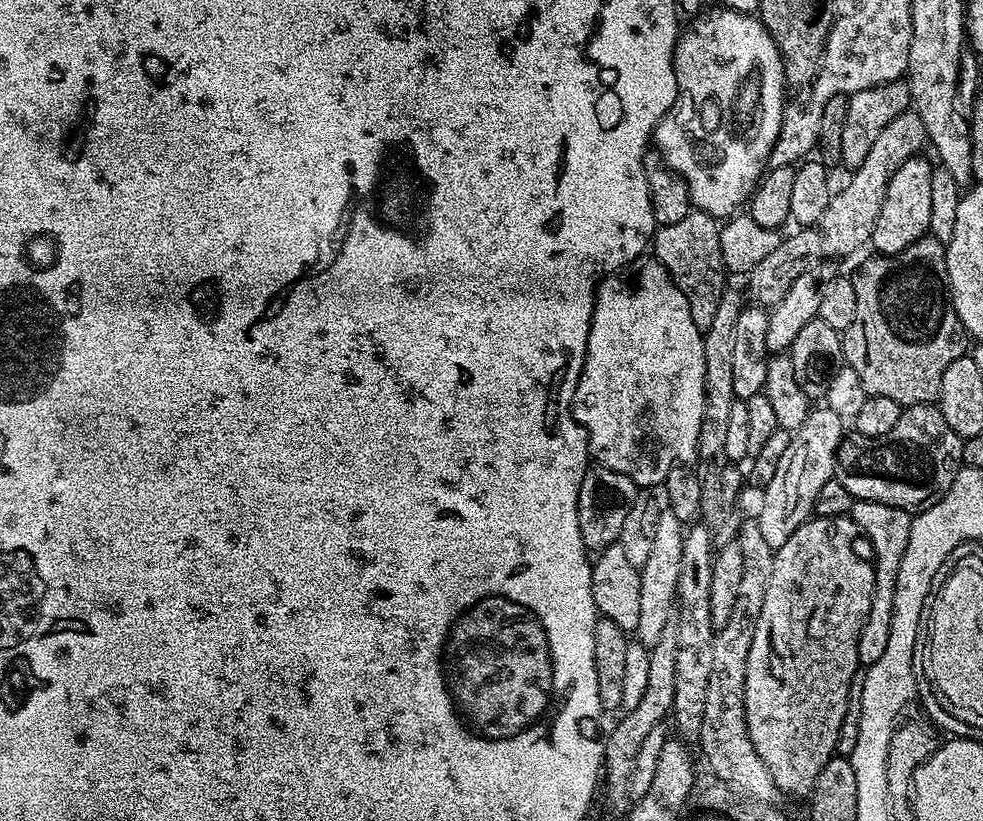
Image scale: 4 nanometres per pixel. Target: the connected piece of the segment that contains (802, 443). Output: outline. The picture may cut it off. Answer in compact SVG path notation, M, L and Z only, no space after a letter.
M826 406L819 407L818 409L816 407L811 409L805 422L802 422L802 426L792 433L791 442L786 446L785 453L779 458L778 467L774 470L774 476L761 493L762 502L759 512L756 513L756 519L759 522L761 535L763 535L766 544L774 552L790 538L790 535L798 526L804 524L811 517L819 491L835 475L836 448L843 440L846 424L841 416L834 413L834 411Z

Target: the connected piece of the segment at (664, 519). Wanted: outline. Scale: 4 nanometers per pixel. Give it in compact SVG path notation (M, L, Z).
M661 510L658 514L658 526L654 529L654 542L646 558L646 566L640 569L642 595L640 595L638 606L640 607L638 626L634 633L635 639L646 649L652 648L654 642L658 642L658 637L662 634L666 622L674 618L685 531L685 525L678 518L674 518L672 512Z

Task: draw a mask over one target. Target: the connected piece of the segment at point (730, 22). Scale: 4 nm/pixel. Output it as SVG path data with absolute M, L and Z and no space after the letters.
M717 6L715 8L708 9L706 12L699 13L699 15L697 15L693 20L696 21L694 21L693 24L685 30L685 32L683 29L683 31L679 33L676 42L674 58L672 59L674 62L674 70L676 71L676 101L674 102L671 113L662 117L660 124L656 127L656 131L654 133L654 144L660 155L663 156L664 163L667 164L668 167L676 173L676 175L682 177L686 182L688 193L692 199L693 209L705 212L706 214L710 214L711 216L715 216L717 218L727 218L737 211L734 206L734 202L738 202L738 198L728 200L726 204L718 204L718 202L720 202L718 198L720 198L724 192L716 192L716 190L714 190L714 186L724 184L724 182L736 182L736 178L738 178L738 182L742 184L742 194L746 194L744 190L746 190L746 188L751 188L751 186L744 186L744 184L748 184L748 182L750 182L748 178L754 178L759 181L762 175L754 174L754 172L759 172L759 170L756 169L756 166L758 166L758 156L760 156L760 154L756 154L756 148L760 148L760 142L756 144L756 138L752 140L752 136L740 136L740 134L734 138L734 128L738 126L740 118L742 118L742 116L746 116L746 114L750 114L750 112L754 110L754 106L756 106L756 98L758 98L758 72L764 68L764 66L762 66L762 64L764 64L764 60L766 60L766 62L768 62L768 60L777 60L780 56L780 51L774 42L774 38L769 32L767 32L767 30L765 30L763 22L761 22L755 15L747 12L735 12L729 8Z

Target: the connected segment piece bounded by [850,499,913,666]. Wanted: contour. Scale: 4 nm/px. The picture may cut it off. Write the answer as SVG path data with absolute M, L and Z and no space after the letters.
M869 500L852 501L850 513L857 529L868 539L872 547L871 559L876 569L876 589L872 595L870 614L862 626L862 634L858 638L858 658L861 665L867 666L878 662L886 650L886 642L890 642L890 626L894 614L894 594L898 582L898 570L902 558L906 554L906 542L910 542L910 526L913 513L898 510L898 506L886 506L886 502L870 502Z

